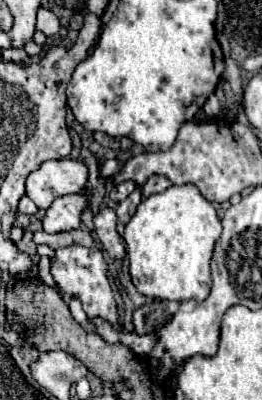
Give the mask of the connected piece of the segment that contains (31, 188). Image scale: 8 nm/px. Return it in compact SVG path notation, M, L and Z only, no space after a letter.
M49 160L27 178L27 196L38 209L46 210L57 196L77 194L89 178L87 164L81 160Z

